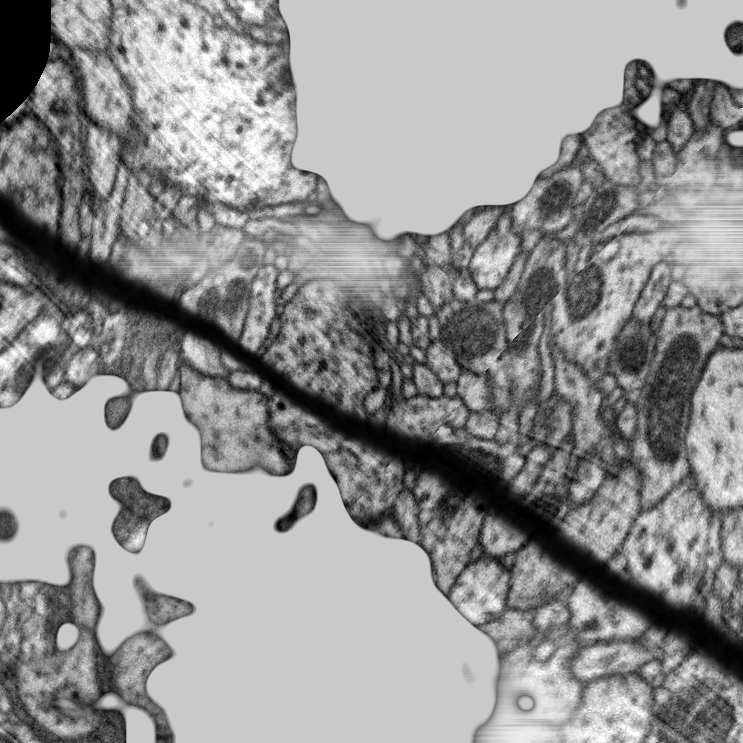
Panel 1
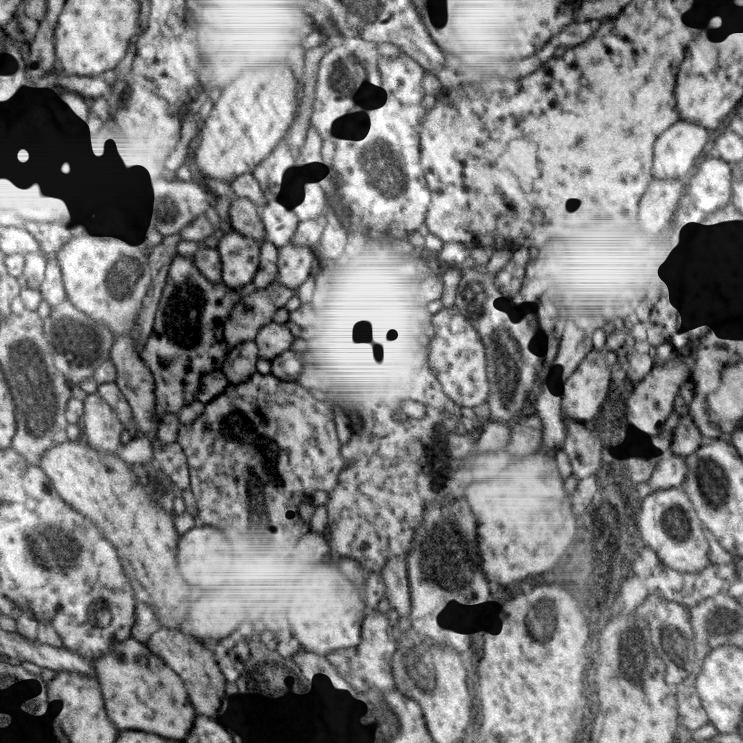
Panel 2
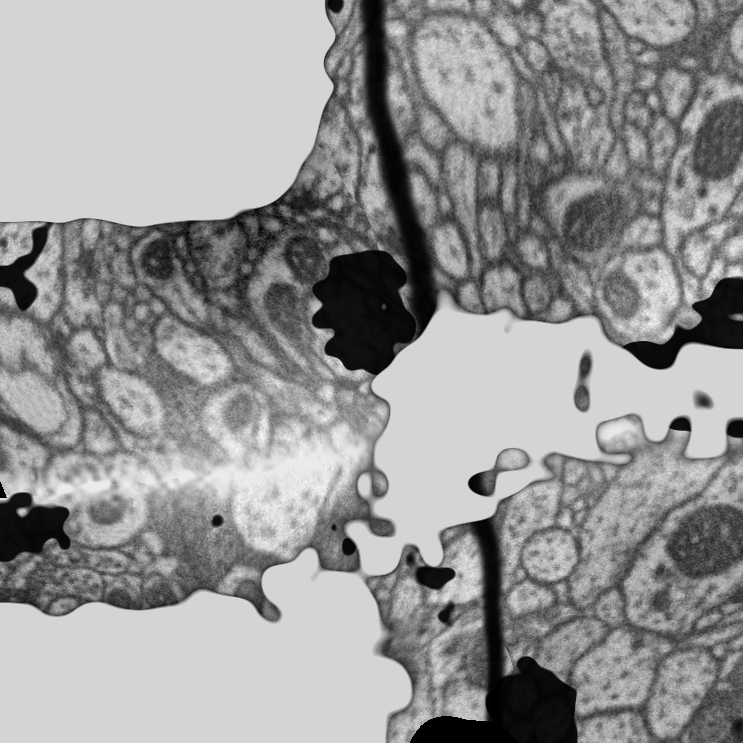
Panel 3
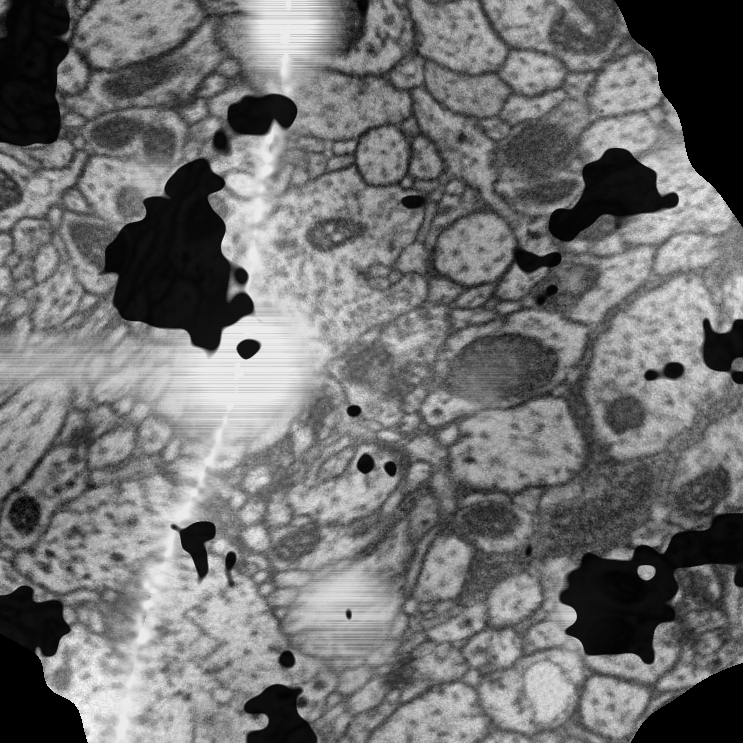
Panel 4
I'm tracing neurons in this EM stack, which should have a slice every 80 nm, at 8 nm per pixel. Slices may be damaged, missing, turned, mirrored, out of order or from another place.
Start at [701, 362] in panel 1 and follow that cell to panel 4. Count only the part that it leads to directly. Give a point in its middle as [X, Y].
[166, 82]

